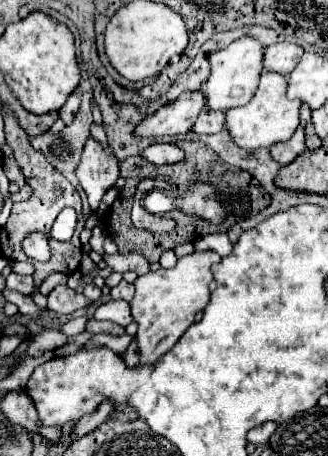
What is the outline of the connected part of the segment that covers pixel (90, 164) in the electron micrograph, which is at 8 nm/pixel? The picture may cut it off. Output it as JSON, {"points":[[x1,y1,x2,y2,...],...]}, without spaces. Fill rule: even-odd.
{"points":[[89,137,81,155,81,163,75,169,75,175,87,193,89,205,95,211,103,195,115,187,115,181,119,177,119,163,115,157,105,155,101,145]]}

